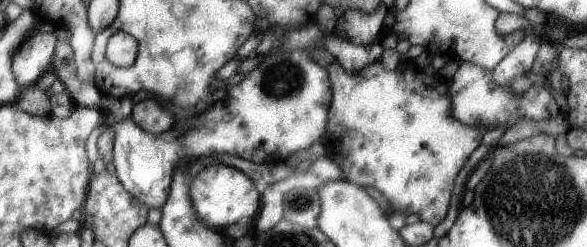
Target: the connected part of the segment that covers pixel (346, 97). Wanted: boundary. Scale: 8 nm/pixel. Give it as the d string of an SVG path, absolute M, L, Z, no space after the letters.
M380 59L354 74L348 74L336 60L328 66L333 98L330 132L325 134L328 134L330 146L319 146L319 151L341 166L346 180L380 190L391 204L392 212L404 213L406 216L418 214L422 221L434 228L448 212L454 178L462 170L468 156L480 146L484 128L471 127L457 121L451 115L449 81L440 78L436 72L429 72L428 78L416 78L419 71L416 67L414 61L409 59L399 62L392 71L384 70Z

